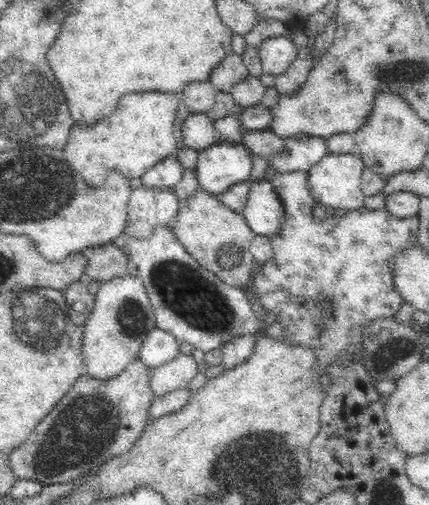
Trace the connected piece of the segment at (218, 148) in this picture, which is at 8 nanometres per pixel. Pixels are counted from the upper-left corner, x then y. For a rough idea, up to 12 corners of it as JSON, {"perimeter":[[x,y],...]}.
{"perimeter":[[241,142],[198,151],[199,187],[211,195],[249,179],[253,161]]}

